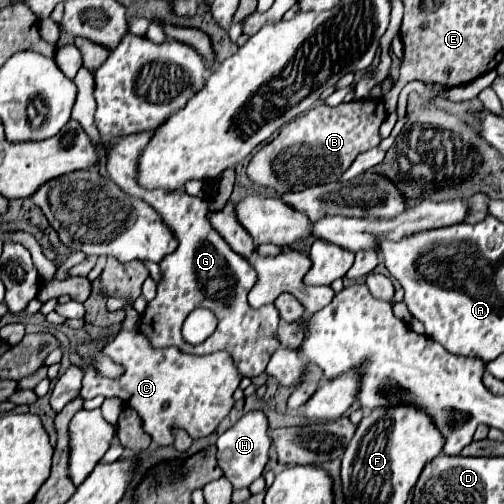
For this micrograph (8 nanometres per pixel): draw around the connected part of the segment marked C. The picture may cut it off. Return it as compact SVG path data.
M121 329L113 343L105 347L105 355L113 357L115 363L121 363L125 367L125 375L121 375L121 379L101 379L101 375L85 371L81 397L93 399L103 395L121 399L125 405L139 413L143 431L155 445L173 445L173 429L187 431L191 439L211 435L221 419L229 415L235 403L233 393L243 379L227 351L189 355L177 347L155 349L139 329Z

